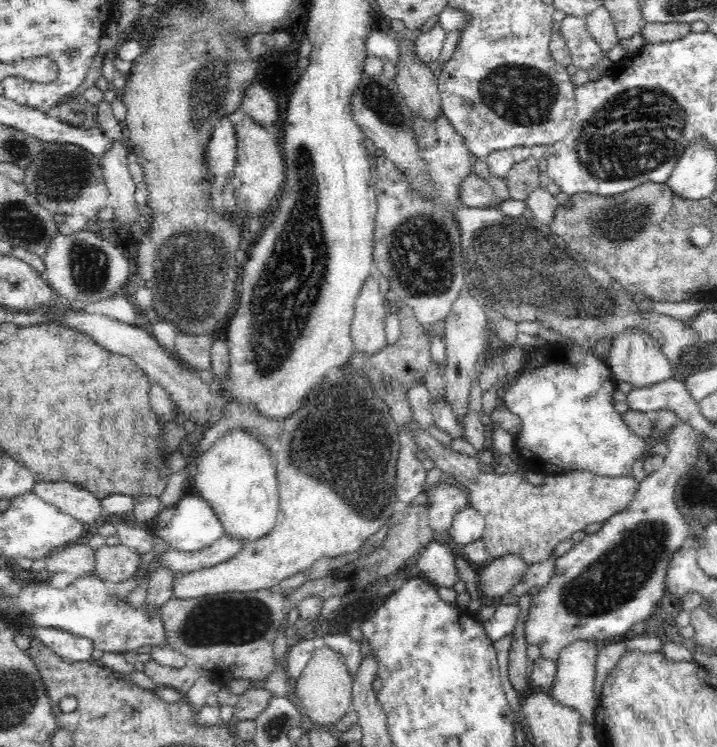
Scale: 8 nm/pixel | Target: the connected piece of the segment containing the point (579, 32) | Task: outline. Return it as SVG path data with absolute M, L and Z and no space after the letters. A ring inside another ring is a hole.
M566 16L559 32L564 37L571 54L571 63L578 69L588 70L602 60L602 49L598 41L587 30L585 18Z

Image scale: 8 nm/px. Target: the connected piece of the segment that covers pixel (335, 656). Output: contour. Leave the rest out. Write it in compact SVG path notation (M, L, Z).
M328 645L314 651L294 685L300 708L304 710L305 716L310 718L312 724L318 727L336 725L352 711L353 676L346 666L344 656Z

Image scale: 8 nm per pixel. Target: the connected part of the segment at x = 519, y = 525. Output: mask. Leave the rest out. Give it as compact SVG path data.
M499 470L496 473L481 472L476 483L468 488L470 506L485 519L482 540L486 543L490 558L517 554L528 565L546 560L554 548L571 538L576 531L583 531L588 524L604 522L618 512L624 511L635 499L638 482L631 473L625 476L599 476L598 473L574 470L564 474L543 476L540 484L534 486L525 481L520 474L511 470Z

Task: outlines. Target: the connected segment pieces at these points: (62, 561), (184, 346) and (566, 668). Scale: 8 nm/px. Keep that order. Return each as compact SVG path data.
M86 541L70 544L59 549L45 559L45 570L50 574L66 573L77 577L78 575L93 575L96 569L96 555L94 549Z
M176 332L174 339L174 355L181 362L185 364L191 364L197 371L209 370L212 359L210 359L210 352L212 350L214 337L209 335L186 335L184 332Z
M577 640L563 648L557 660L556 676L547 692L557 703L580 712L587 722L595 723L598 701L594 699L596 655L600 642L596 640Z

